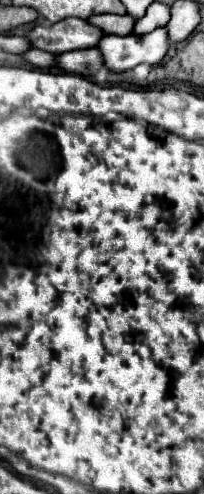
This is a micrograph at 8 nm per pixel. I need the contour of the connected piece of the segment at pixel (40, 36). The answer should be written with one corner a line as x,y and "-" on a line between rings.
64,18
62,22
56,24
36,26
28,34
28,40
32,42
34,48
54,54
80,50
80,48
94,48
102,38
104,38
102,30
90,26
90,22
82,18

